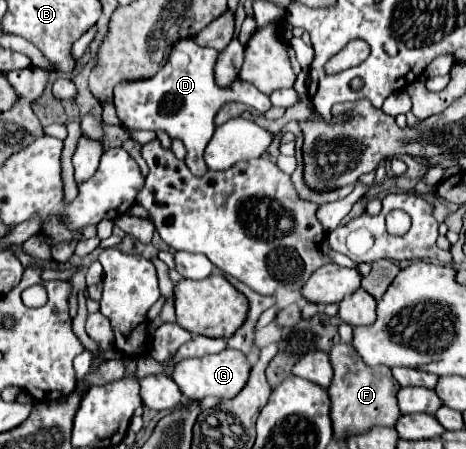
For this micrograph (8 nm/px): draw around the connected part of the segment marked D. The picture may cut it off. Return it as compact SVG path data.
M184 38L172 46L168 62L156 76L144 80L124 80L114 88L114 104L122 124L134 130L166 130L170 138L180 138L186 146L186 164L190 172L194 172L194 176L202 176L208 170L204 162L204 148L214 134L214 116L222 104L242 102L262 114L272 106L266 94L242 80L234 82L234 86L230 88L216 86L216 56L216 50L198 46L192 38Z

